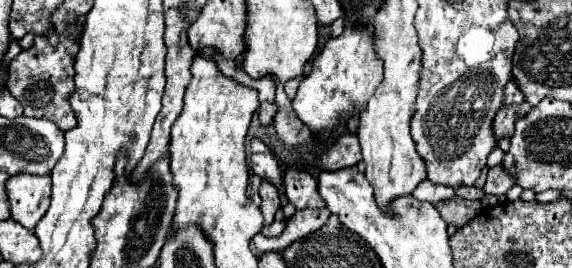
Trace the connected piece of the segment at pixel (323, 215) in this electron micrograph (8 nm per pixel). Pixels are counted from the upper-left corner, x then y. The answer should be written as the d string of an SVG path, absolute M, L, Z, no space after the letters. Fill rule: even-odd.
M328 208L322 210L296 210L296 214L286 222L286 228L280 236L276 238L264 238L262 234L256 234L252 238L254 246L258 252L268 252L268 250L284 250L288 244L292 244L298 238L308 236L310 232L322 228L330 216Z

